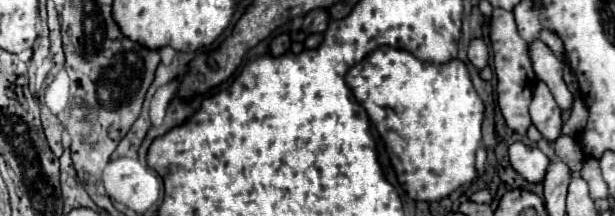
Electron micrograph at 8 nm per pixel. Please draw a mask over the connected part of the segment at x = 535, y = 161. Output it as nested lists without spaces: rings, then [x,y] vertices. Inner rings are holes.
[[[516,141],[510,145],[508,151],[510,165],[528,181],[528,183],[542,183],[546,171],[550,167],[550,159],[536,147],[526,141]]]

